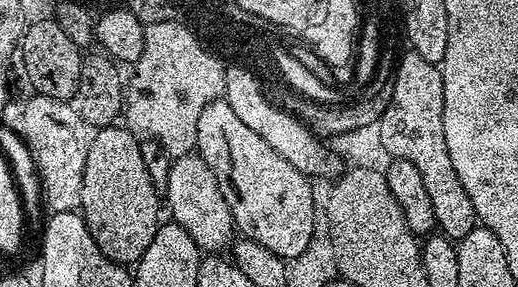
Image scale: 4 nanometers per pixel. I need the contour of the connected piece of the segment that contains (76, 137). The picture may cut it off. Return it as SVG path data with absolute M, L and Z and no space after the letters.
M36 93L30 96L21 107L19 134L34 159L34 167L41 184L41 201L44 210L49 213L77 211L81 205L83 191L83 169L87 146L85 122L77 115L72 102Z

